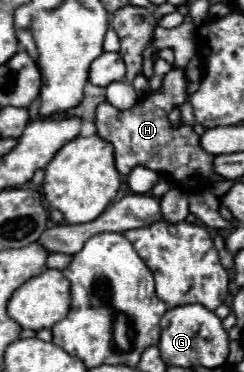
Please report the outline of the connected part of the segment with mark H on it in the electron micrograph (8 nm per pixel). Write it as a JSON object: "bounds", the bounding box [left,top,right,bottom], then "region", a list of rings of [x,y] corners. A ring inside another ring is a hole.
{"bounds":[97,67,225,191],"region":[[[173,67],[165,75],[161,89],[139,99],[135,107],[127,111],[119,111],[107,101],[97,107],[97,113],[99,113],[97,135],[113,143],[115,165],[119,173],[129,175],[133,167],[143,165],[161,175],[167,175],[177,187],[185,187],[187,191],[201,189],[205,187],[205,183],[211,183],[211,181],[225,181],[221,175],[215,173],[213,169],[215,157],[201,147],[201,137],[193,131],[193,127],[183,121],[179,121],[179,125],[175,127],[169,121],[169,113],[175,107],[181,107],[187,99],[189,99],[189,93],[187,93],[185,71],[179,67]],[[157,153],[159,153],[159,159],[155,157]]]}

